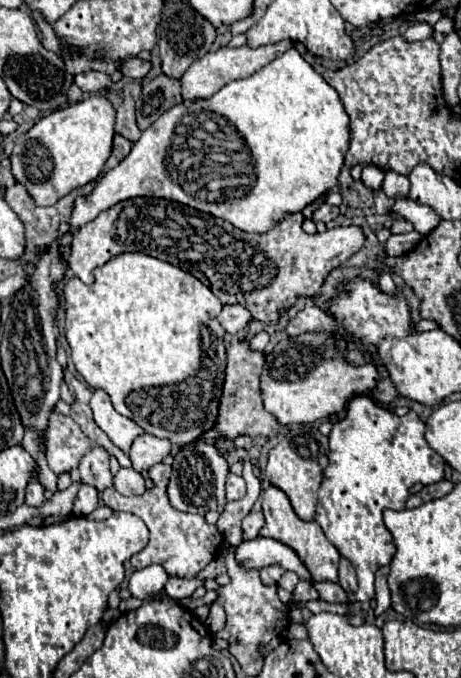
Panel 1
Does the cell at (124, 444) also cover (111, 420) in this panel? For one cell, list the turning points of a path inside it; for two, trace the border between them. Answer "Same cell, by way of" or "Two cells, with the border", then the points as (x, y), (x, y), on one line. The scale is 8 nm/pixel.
Same cell, by way of (115, 431)

